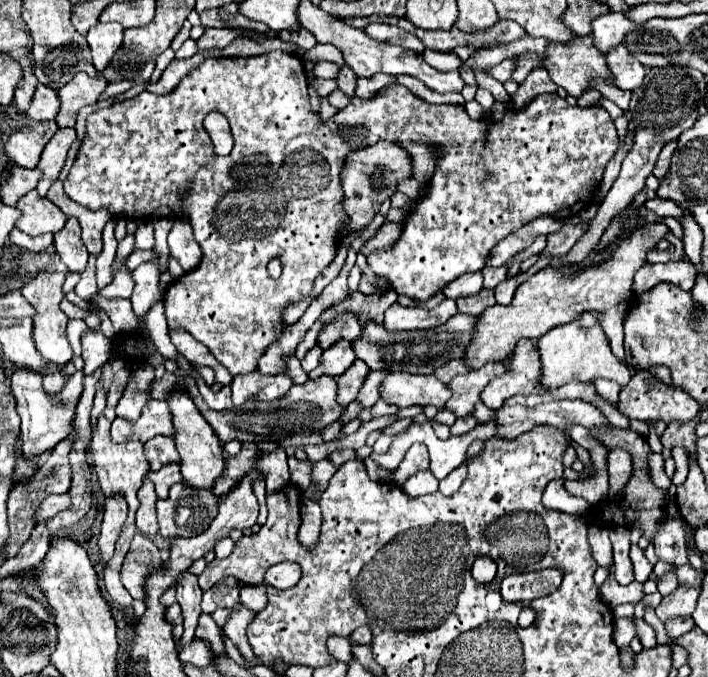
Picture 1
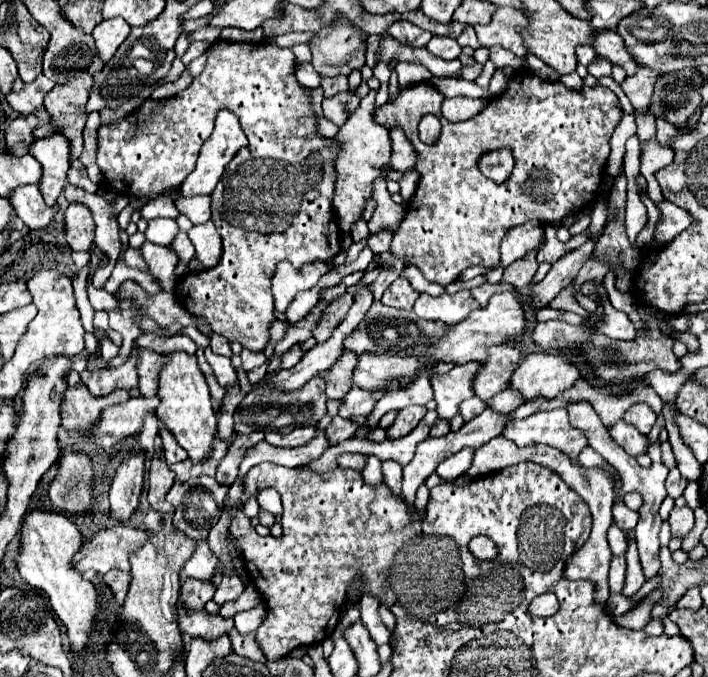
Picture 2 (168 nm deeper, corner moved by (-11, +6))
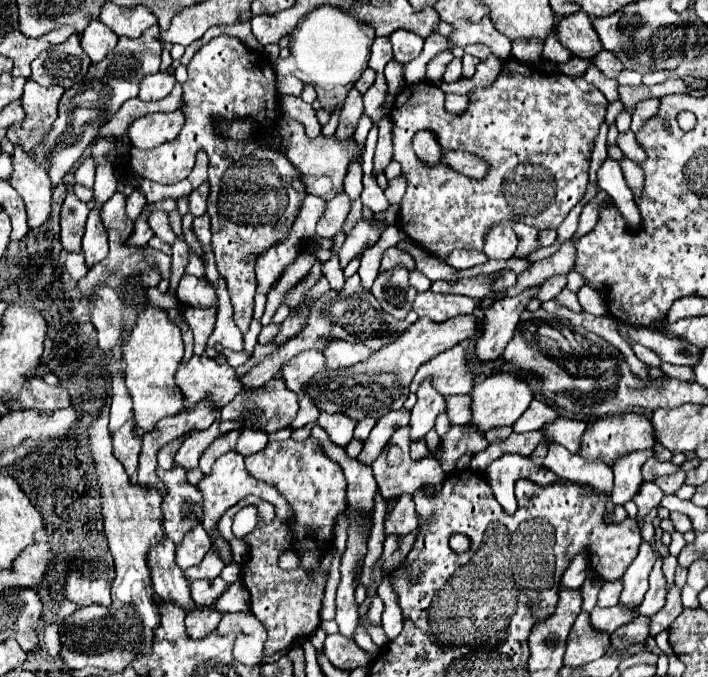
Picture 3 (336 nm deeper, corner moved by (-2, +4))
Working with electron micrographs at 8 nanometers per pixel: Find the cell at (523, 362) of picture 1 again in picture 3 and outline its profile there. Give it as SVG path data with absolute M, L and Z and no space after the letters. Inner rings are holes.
M455 345L419 367L411 391L415 393L425 379L431 379L441 395L467 395L475 387L475 365L465 359L465 347Z

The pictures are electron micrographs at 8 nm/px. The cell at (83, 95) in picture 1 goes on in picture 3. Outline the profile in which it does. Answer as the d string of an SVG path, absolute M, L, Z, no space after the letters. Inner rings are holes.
M29 81L25 85L23 93L23 109L25 109L25 119L21 123L15 123L7 131L7 139L11 143L23 145L27 151L35 151L35 147L41 145L41 141L49 135L57 115L57 105L59 99L63 97L63 87L51 85L51 87L41 87L35 81Z

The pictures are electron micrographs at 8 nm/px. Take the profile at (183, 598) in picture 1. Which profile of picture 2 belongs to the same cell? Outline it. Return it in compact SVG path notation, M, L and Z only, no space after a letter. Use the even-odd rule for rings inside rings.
M200 541L192 553L192 557L184 565L184 575L186 577L196 577L196 579L206 579L212 577L212 571L218 563L218 557L210 551L208 541Z

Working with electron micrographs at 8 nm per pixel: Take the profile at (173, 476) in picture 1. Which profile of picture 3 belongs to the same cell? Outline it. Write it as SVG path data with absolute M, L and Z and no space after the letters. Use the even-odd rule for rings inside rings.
M217 419L209 429L195 430L189 433L189 437L183 441L177 457L175 457L175 467L183 467L183 469L195 469L199 463L199 457L203 455L203 451L219 437L223 435L227 429L239 429L241 423L237 421L221 421Z

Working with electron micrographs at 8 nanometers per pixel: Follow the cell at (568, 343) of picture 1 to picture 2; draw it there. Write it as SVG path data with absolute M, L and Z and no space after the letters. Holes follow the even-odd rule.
M534 353L524 357L510 377L510 387L522 395L522 403L534 399L554 399L560 391L572 387L580 371L560 355Z

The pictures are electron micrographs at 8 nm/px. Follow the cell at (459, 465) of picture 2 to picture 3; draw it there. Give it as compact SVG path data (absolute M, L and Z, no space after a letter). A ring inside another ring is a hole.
M407 425L407 427L403 427L403 429L399 429L399 431L393 433L393 439L387 443L385 451L371 465L373 467L373 477L377 479L377 485L379 485L379 489L381 489L381 493L383 493L385 499L399 498L402 494L413 495L422 485L439 486L446 478L438 461L431 458L413 461L410 457L410 445L409 425ZM401 455L403 455L402 461Z

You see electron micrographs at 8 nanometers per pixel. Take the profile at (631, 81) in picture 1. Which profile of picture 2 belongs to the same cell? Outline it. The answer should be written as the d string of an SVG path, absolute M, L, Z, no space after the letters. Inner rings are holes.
M598 31L598 33L592 37L590 45L594 47L594 51L596 51L598 55L606 57L610 63L624 67L628 75L632 75L632 73L638 69L636 61L632 61L632 57L630 57L628 51L624 49L624 45L622 45L622 41L620 41L620 35L618 35L616 31Z

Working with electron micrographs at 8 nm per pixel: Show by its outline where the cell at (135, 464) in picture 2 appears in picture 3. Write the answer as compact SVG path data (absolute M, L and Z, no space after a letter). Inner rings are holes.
M131 421L113 433L113 451L127 473L137 471L137 457L141 451L141 439L135 435Z

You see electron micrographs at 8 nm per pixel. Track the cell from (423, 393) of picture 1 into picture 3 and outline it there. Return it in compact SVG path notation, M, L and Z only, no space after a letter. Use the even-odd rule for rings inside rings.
M329 341L327 347L323 349L327 357L327 367L329 369L339 369L339 367L353 367L355 363L361 363L363 359L371 357L371 349L365 345L353 345L347 341Z

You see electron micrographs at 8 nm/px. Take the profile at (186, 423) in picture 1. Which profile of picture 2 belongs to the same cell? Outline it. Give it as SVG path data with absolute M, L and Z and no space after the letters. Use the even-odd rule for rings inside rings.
M184 351L166 353L168 361L158 373L158 407L156 417L164 423L164 427L176 437L178 445L188 451L194 463L204 461L210 455L212 439L216 437L216 413L210 403L210 391L202 371L196 365L196 355L188 355Z

